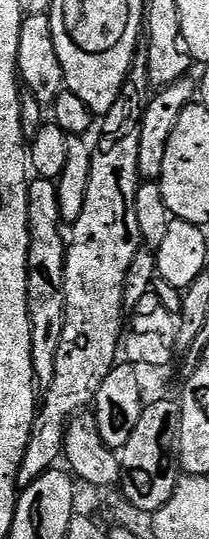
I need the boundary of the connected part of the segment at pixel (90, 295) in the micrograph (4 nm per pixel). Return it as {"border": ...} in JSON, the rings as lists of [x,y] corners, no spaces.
{"border":[[[139,42],[122,94],[116,99],[112,111],[105,114],[102,138],[92,149],[92,171],[84,211],[80,211],[80,219],[72,222],[74,234],[69,234],[66,250],[66,322],[58,340],[58,350],[52,354],[54,378],[50,381],[50,390],[46,397],[44,393],[24,459],[18,462],[19,490],[36,483],[40,475],[59,464],[70,418],[93,406],[94,396],[120,357],[120,346],[124,341],[125,279],[138,249],[144,245],[140,223],[136,223],[136,195],[140,184],[140,127],[143,111],[152,96],[148,51],[149,44]]]}

